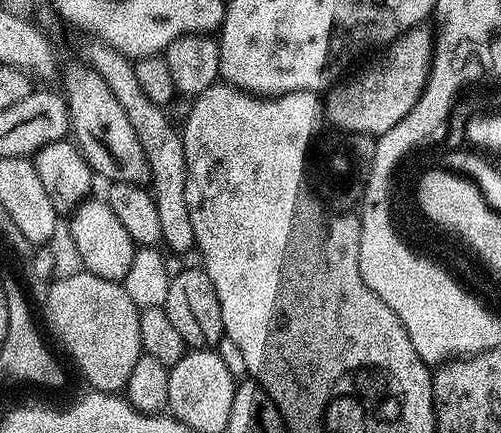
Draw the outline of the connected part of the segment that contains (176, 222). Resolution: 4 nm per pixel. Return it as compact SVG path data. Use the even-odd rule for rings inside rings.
M94 38L88 39L83 48L82 59L94 72L105 78L105 86L113 90L117 102L121 102L129 123L137 133L141 142L141 150L145 150L145 158L149 162L151 179L149 191L153 202L157 206L157 215L161 221L162 243L167 244L166 251L187 252L195 248L195 235L193 234L193 221L189 219L189 206L185 206L185 146L183 133L166 116L164 105L149 102L149 98L137 83L137 74L132 57L113 50L107 44Z

